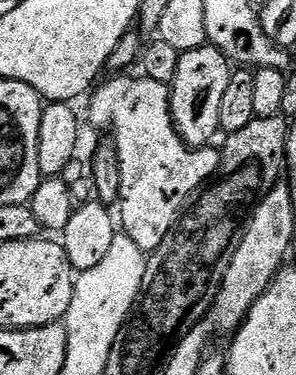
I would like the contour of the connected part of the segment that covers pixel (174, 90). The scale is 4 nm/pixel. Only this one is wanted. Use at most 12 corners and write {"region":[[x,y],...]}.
{"region":[[205,46],[180,53],[170,85],[172,121],[202,148],[220,132],[218,113],[234,71]]}

